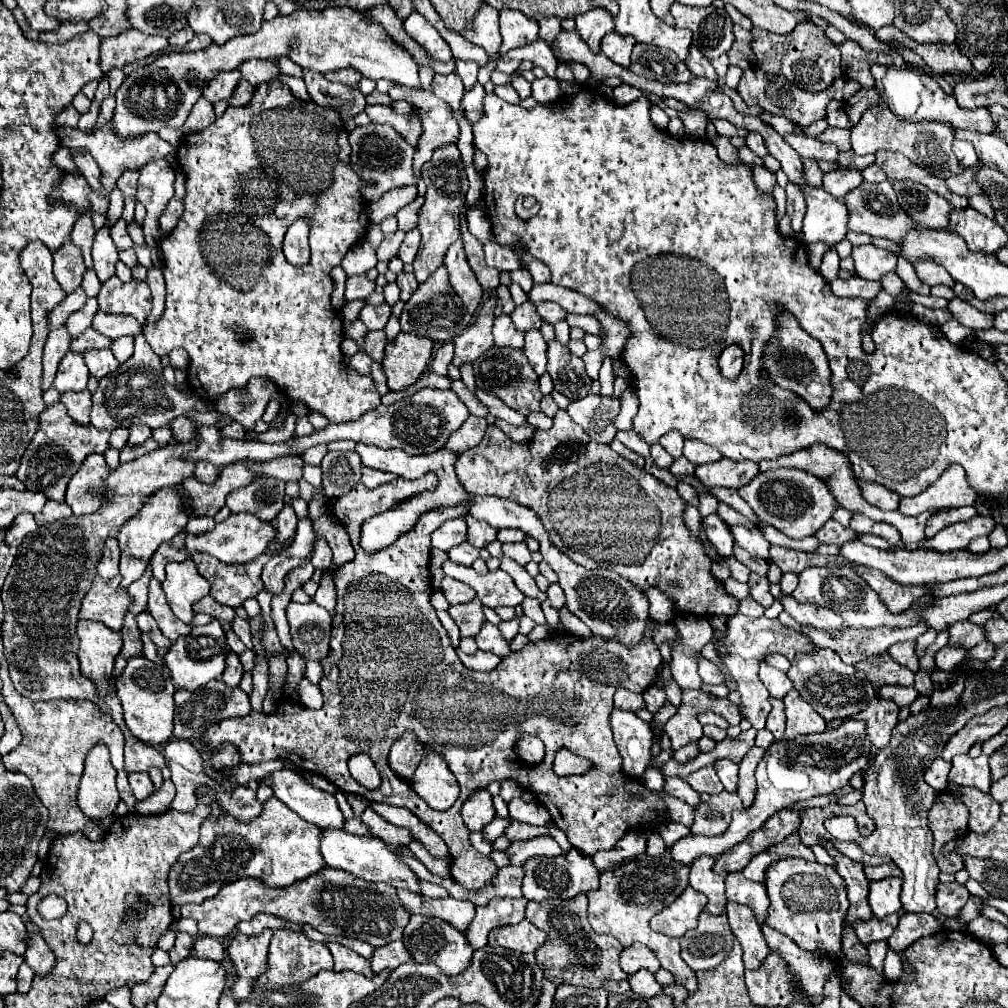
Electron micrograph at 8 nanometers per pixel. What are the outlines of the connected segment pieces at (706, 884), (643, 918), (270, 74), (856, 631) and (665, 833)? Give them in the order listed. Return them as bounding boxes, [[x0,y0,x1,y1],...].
[[690,856,728,916],[588,856,696,994],[238,58,280,86],[800,620,928,664],[660,822,690,848]]

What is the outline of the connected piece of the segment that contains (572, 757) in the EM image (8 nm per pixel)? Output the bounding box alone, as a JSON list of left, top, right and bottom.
[554,748,592,776]

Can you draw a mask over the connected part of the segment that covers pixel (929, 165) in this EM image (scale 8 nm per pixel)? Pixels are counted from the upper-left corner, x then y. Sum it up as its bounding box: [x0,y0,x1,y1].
[852,108,964,178]

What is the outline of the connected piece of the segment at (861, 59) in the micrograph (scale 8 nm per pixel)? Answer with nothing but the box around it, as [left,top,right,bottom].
[838,40,878,88]

